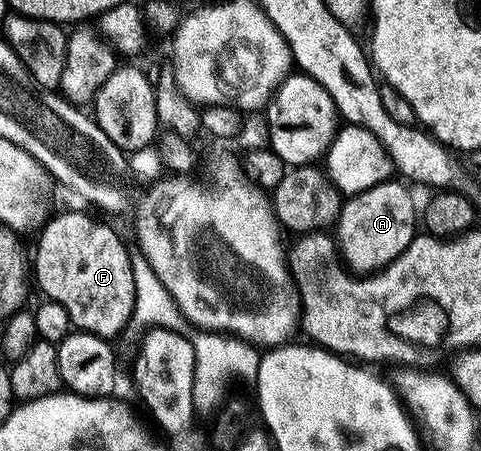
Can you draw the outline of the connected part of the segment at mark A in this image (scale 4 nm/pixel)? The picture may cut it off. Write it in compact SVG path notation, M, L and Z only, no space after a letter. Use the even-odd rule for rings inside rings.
M391 179L363 193L353 194L343 204L336 222L336 230L338 229L338 233L336 232L336 249L347 270L358 275L373 275L393 263L410 246L410 242L416 236L414 201L410 198L410 193L405 187L407 188L401 180Z

